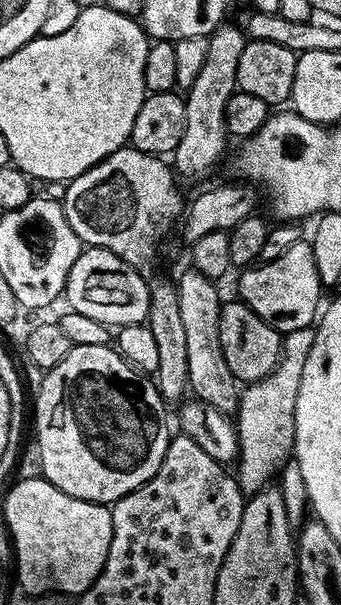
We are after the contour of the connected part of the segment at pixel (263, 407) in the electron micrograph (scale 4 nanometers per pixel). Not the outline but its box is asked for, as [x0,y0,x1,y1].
[235,326,316,494]

